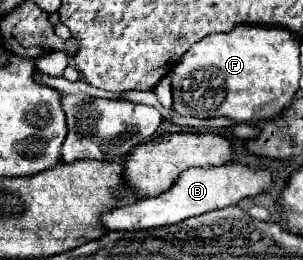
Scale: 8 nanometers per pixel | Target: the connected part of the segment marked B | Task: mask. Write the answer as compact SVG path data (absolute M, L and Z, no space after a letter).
M228 163L228 165L212 167L212 169L192 167L192 169L186 169L166 193L148 197L148 199L138 199L136 203L130 203L124 207L114 207L112 211L102 213L100 219L108 231L138 231L138 229L174 225L188 217L224 209L238 203L240 199L254 197L270 187L270 179L272 179L270 171L256 171L244 165L236 165L236 163Z

